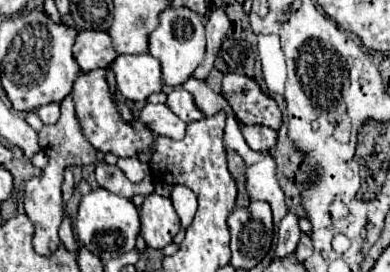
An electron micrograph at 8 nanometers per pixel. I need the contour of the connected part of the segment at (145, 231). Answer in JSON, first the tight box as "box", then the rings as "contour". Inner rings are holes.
{"box":[139,193,181,249],"contour":[[[151,193],[141,205],[141,229],[139,235],[145,239],[147,247],[163,249],[171,243],[175,233],[181,229],[179,217],[173,209],[169,197]]]}

